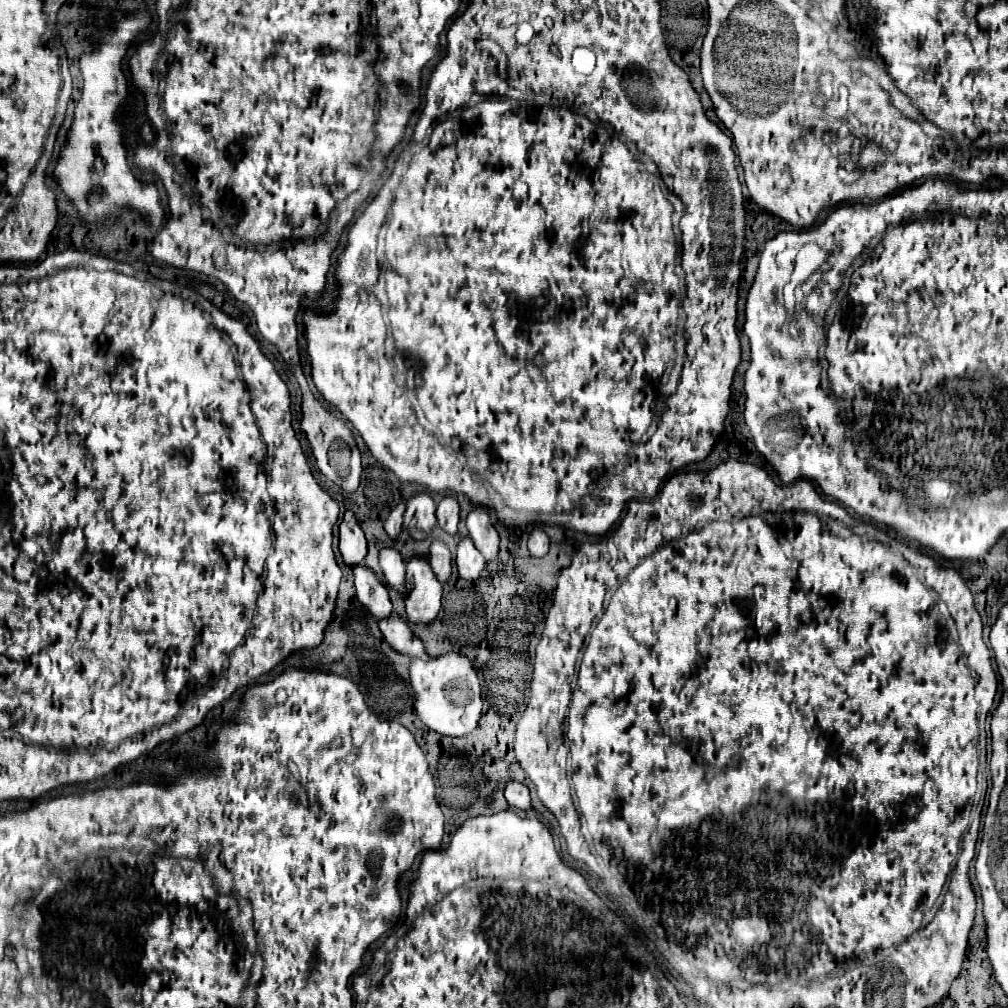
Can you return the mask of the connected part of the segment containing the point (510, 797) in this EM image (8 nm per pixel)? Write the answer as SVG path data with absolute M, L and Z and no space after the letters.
M509 781L507 783L507 787L505 787L505 799L515 809L521 809L521 811L529 811L531 809L529 789L527 789L527 785L523 785L519 781Z

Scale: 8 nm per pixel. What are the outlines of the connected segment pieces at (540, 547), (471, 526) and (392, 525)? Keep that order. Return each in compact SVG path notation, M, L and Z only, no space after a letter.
M535 527L531 531L531 535L529 535L529 543L527 545L529 545L529 553L533 557L543 557L549 551L549 537L547 537L547 533L543 529Z
M473 507L473 511L467 515L467 529L475 543L475 547L481 551L481 555L491 561L497 557L499 551L499 533L491 521L487 507Z
M401 501L401 503L397 503L397 505L391 509L389 517L385 519L385 531L389 533L389 537L395 537L395 535L399 535L399 533L401 533L403 513L405 513L405 503Z

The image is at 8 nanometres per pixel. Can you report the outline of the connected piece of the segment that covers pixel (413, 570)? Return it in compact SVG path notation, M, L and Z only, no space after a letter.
M415 555L407 561L405 611L411 623L431 623L441 609L443 587L435 579L425 557Z

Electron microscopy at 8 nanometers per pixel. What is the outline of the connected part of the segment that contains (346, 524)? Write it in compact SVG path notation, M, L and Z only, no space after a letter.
M345 511L343 521L339 525L339 551L347 565L361 563L367 555L367 539L365 539L353 511Z

